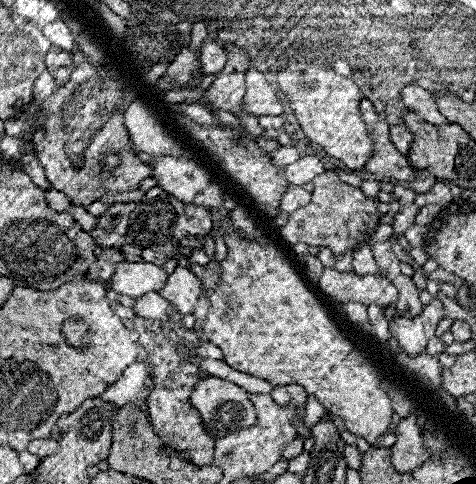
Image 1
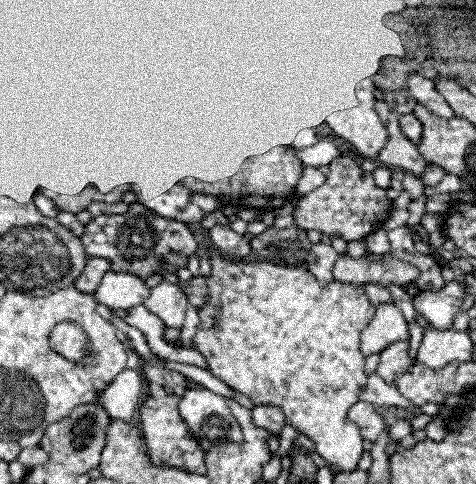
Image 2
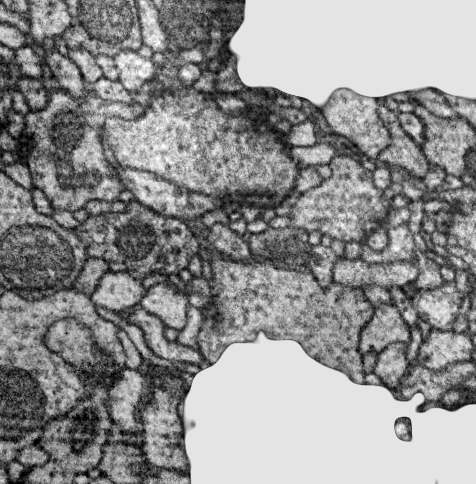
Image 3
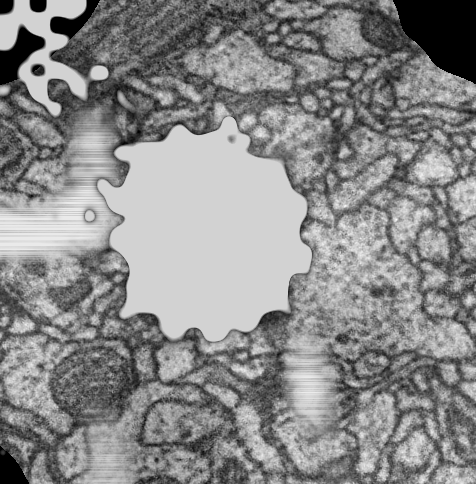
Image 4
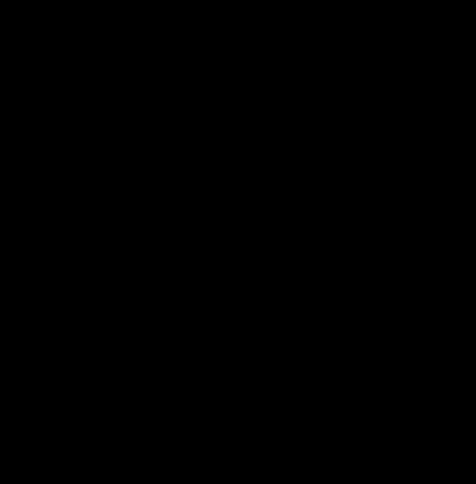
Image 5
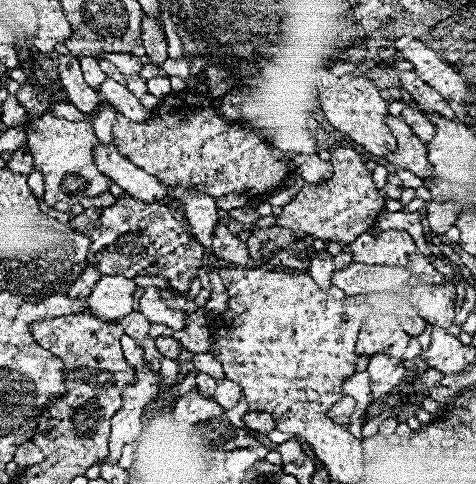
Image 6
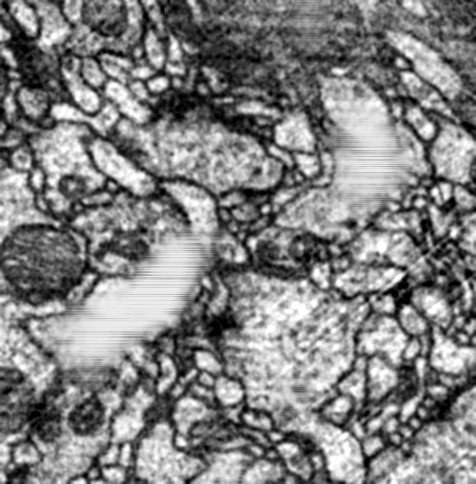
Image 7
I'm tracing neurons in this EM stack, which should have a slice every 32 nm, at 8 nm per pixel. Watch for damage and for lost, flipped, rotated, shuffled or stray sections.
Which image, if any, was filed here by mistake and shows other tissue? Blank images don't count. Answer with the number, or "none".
none

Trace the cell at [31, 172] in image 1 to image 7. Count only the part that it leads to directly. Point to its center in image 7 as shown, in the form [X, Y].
[22, 158]

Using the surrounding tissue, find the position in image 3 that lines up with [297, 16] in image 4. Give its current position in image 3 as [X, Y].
[426, 103]

